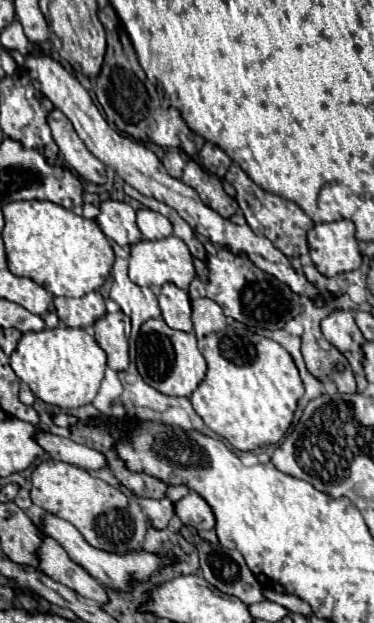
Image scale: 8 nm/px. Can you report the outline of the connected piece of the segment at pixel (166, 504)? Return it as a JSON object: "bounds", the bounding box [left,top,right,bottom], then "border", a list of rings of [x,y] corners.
{"bounds":[119,485,175,529],"border":[[[119,485],[119,489],[127,495],[127,497],[133,497],[137,499],[137,503],[143,507],[145,515],[151,519],[151,527],[153,529],[165,529],[169,525],[169,519],[173,517],[175,513],[175,507],[169,499],[145,499],[145,497],[135,497],[127,487]]]}

